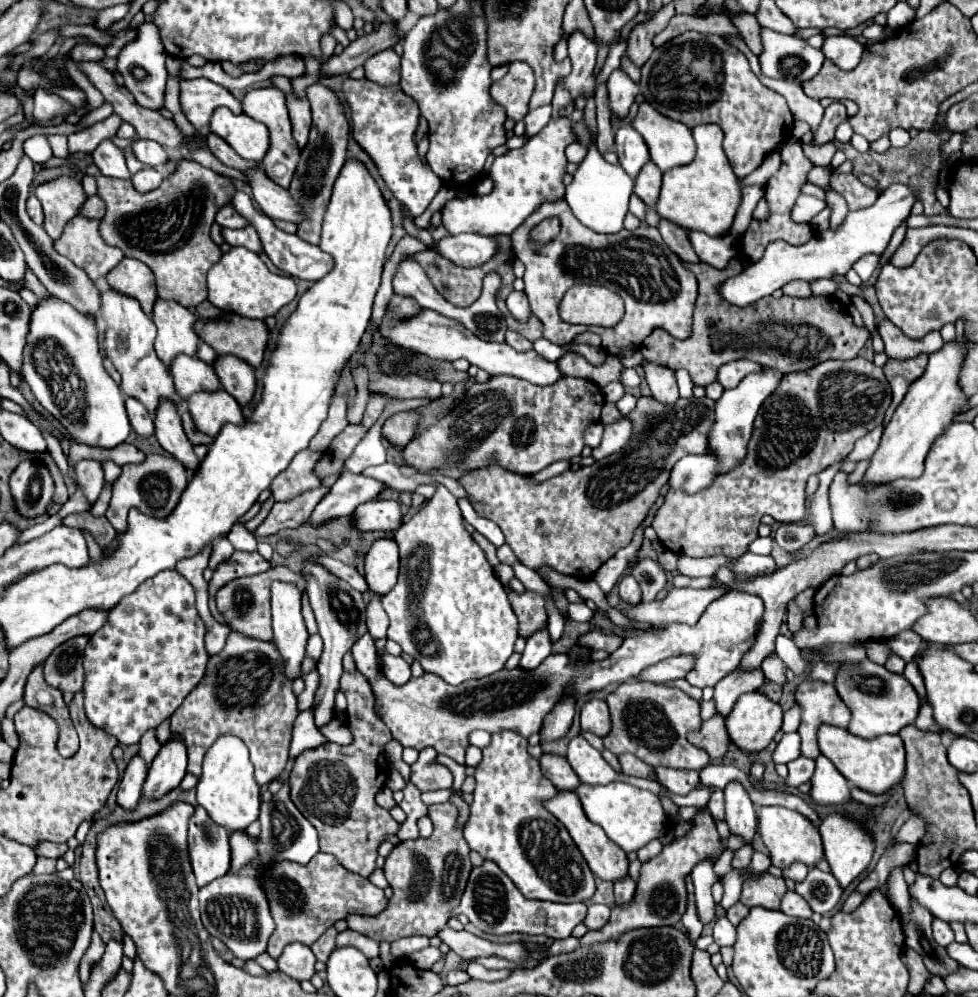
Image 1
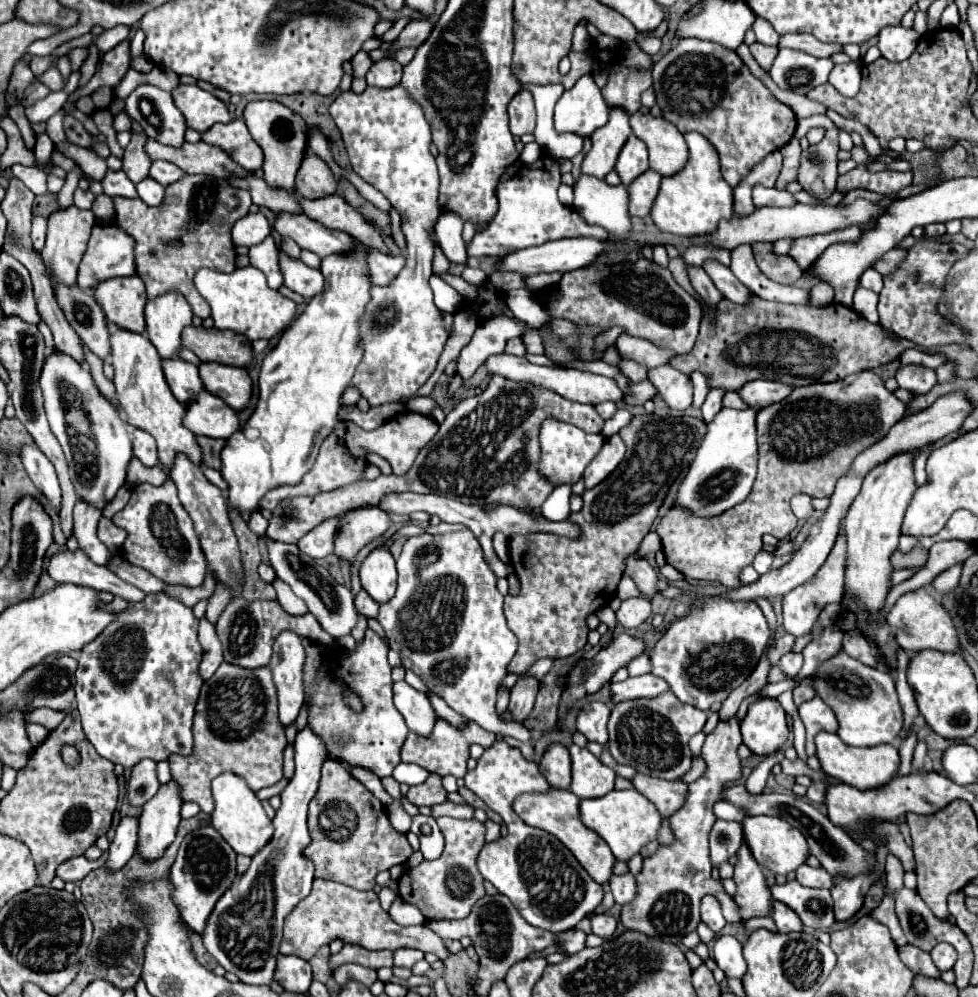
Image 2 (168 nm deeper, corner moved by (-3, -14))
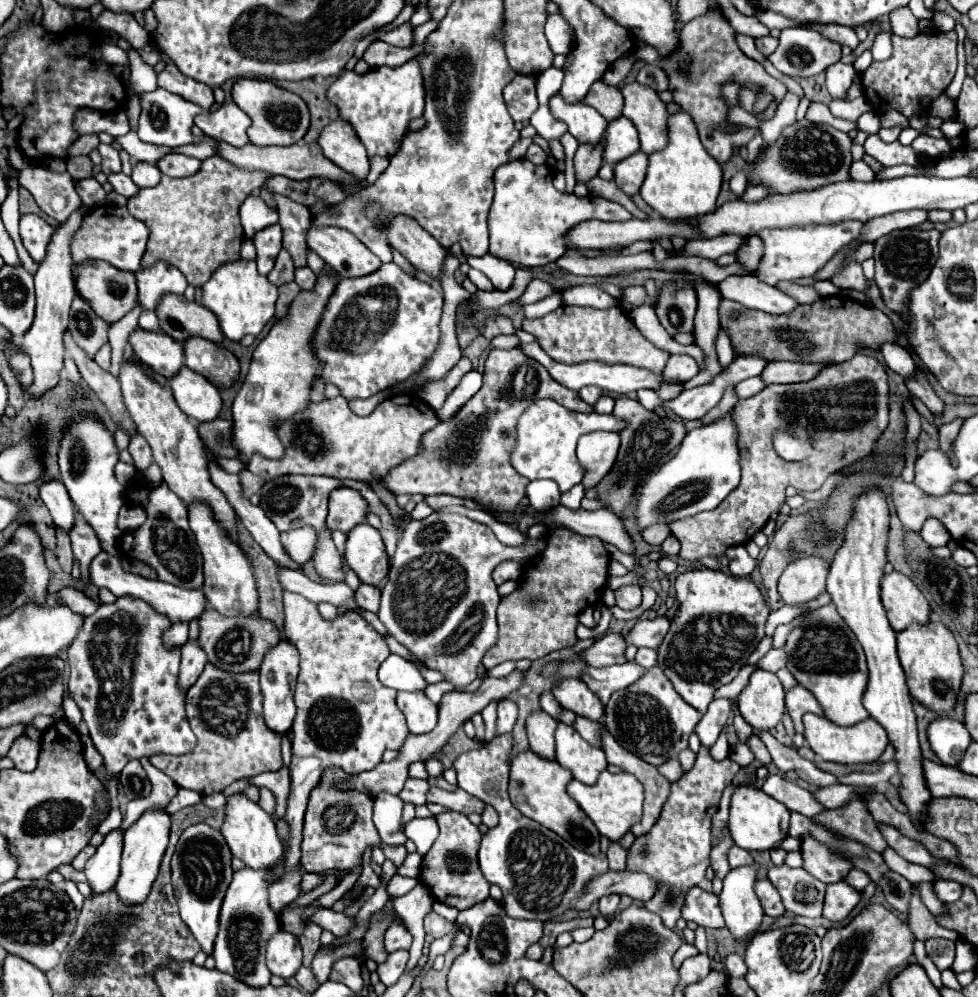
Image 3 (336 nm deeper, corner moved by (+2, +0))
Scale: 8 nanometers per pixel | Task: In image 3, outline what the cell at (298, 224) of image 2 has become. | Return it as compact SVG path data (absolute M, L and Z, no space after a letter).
M312 224L308 230L308 246L322 256L342 278L358 278L372 274L382 262L344 228L320 228Z

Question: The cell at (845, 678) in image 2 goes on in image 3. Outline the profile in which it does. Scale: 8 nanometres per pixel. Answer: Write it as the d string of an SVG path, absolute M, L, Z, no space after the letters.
M832 602L818 610L812 610L810 620L804 622L802 628L792 630L784 650L788 654L786 668L806 690L816 696L816 700L820 700L820 706L828 720L836 722L838 726L852 726L870 718L868 710L862 704L864 688L868 684L866 658L854 632L840 618Z

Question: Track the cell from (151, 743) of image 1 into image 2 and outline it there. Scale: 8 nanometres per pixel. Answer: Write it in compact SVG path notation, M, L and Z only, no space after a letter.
M141 760L131 770L131 778L129 778L129 786L127 786L127 798L129 798L131 806L143 806L157 794L159 780L157 780L155 768L157 768L155 762Z

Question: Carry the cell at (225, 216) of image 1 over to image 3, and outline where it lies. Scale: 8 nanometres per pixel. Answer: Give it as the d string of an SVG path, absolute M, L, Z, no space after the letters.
M248 196L242 206L240 206L240 222L244 228L244 234L252 238L258 230L276 224L278 222L278 212L270 208L260 196Z

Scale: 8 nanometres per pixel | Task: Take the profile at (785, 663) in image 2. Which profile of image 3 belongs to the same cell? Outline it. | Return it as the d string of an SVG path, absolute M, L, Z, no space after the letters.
M774 648L758 662L758 668L768 670L768 672L778 672L786 668L786 662L788 662L788 654L784 652L784 648Z

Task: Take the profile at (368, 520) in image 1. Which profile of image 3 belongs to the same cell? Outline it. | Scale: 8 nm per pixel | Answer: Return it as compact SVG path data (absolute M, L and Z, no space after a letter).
M342 486L330 494L330 506L326 518L326 528L330 532L340 530L348 534L354 526L362 524L366 516L368 516L368 502L362 498L358 490Z

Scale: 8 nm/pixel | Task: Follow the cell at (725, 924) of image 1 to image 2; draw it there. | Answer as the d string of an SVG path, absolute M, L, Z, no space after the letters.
M717 936L713 946L713 960L727 978L743 978L747 964L741 952L741 942L735 936Z

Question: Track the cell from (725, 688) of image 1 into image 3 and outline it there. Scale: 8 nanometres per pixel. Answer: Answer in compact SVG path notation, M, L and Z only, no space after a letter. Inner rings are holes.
M700 746L698 758L690 772L686 772L680 780L672 782L672 794L666 800L658 822L644 836L638 836L632 848L628 850L628 872L644 872L660 882L662 888L656 888L656 894L642 902L646 910L658 914L668 928L674 928L678 918L682 918L684 892L692 886L708 886L712 890L712 882L706 878L706 868L710 866L710 824L712 816L718 810L718 802L722 790L732 782L738 774L740 766L726 758L714 760L710 748ZM666 822L666 824L664 824ZM670 886L670 888L664 888Z

